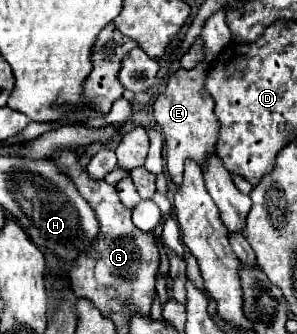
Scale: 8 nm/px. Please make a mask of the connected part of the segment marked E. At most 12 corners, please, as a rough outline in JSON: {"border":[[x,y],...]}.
{"border":[[206,64],[170,76],[154,120],[166,168],[182,184],[184,162],[216,154],[220,122],[204,90]]}

